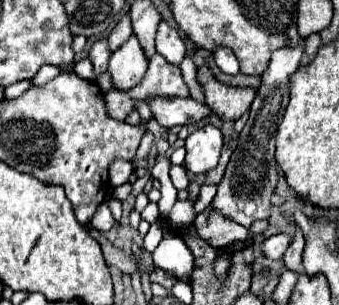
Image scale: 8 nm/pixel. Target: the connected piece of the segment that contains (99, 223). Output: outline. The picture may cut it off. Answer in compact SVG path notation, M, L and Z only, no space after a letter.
M103 202L103 204L97 208L97 212L95 212L93 220L91 220L91 226L97 228L99 232L107 232L107 230L113 228L113 224L115 224L115 218L111 216L111 210L109 210L107 202Z

